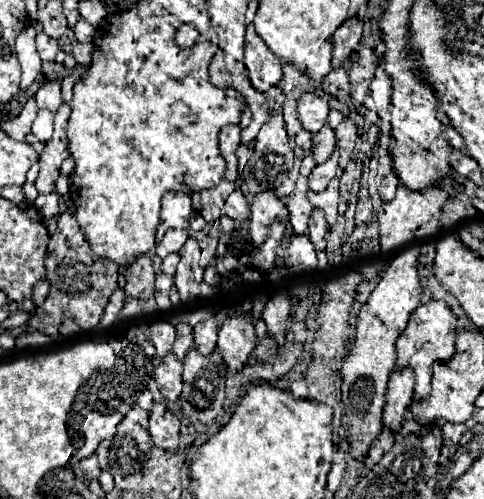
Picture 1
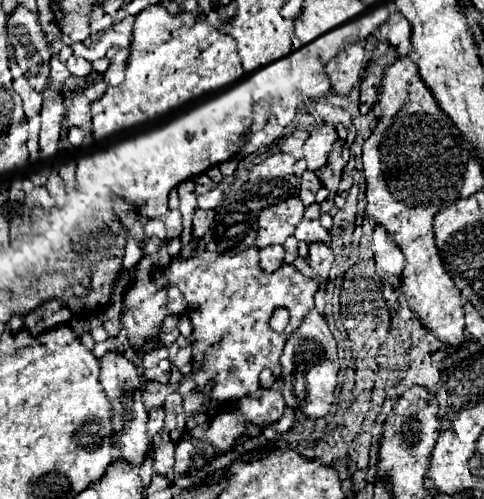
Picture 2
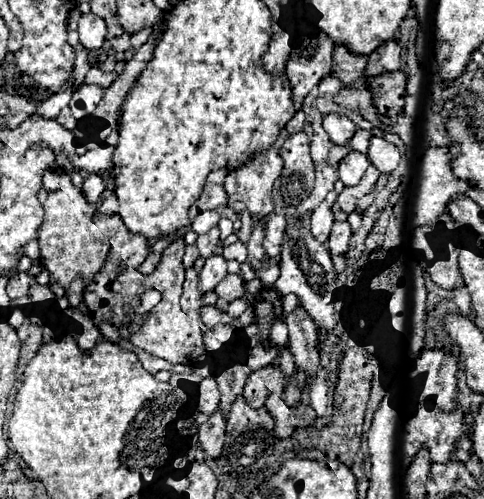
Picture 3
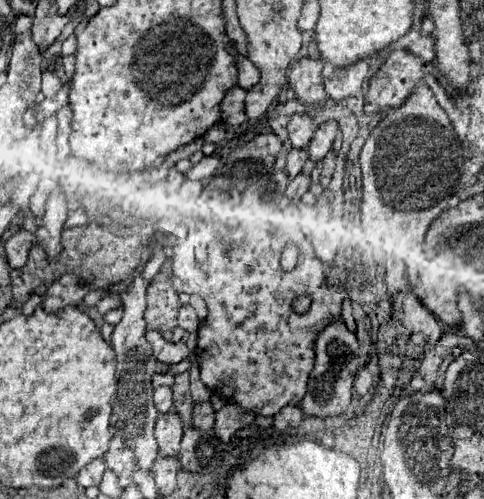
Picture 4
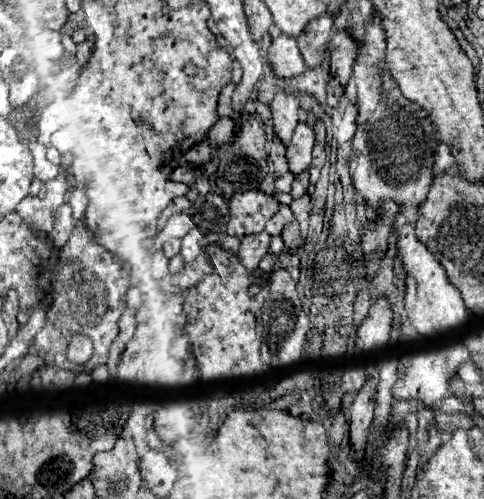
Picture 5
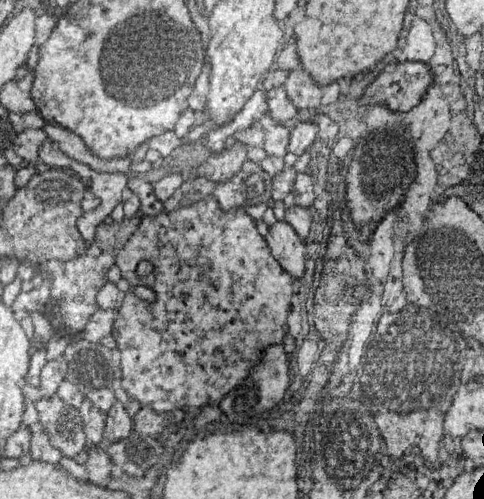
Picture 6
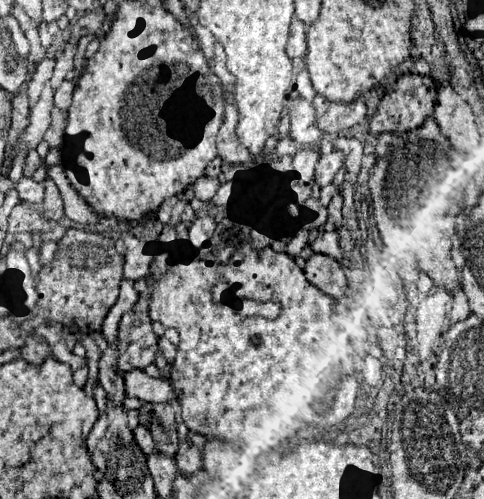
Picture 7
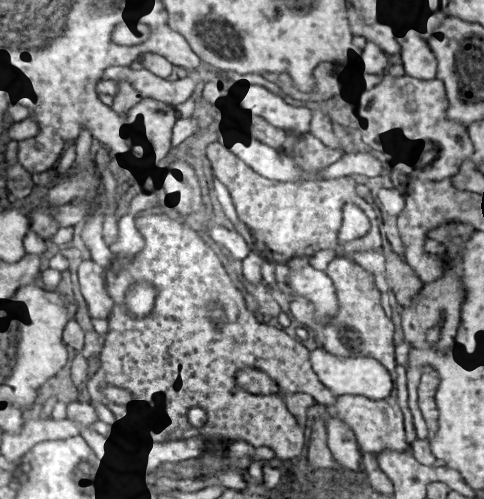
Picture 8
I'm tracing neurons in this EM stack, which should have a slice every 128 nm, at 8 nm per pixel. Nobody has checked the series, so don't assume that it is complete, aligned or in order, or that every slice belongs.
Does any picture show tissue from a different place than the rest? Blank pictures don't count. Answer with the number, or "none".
8

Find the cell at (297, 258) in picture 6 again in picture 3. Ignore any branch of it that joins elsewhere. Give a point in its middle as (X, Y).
(338, 243)

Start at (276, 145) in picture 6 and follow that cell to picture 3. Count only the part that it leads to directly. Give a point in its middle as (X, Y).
(340, 127)

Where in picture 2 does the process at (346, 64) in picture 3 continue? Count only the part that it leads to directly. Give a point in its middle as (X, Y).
(310, 78)

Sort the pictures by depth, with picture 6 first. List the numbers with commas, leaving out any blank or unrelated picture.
6, 7, 4, 2, 5, 1, 3

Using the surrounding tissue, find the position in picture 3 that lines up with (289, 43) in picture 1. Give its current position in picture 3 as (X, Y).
(337, 36)

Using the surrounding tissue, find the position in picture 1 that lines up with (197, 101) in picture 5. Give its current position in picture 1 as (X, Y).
(206, 144)

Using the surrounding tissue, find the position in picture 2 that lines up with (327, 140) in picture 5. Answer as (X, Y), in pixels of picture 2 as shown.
(348, 142)

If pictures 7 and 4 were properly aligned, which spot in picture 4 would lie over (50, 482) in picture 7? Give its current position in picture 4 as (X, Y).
(56, 437)

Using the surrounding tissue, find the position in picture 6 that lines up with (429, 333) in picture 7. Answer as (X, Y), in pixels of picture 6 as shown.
(362, 329)

